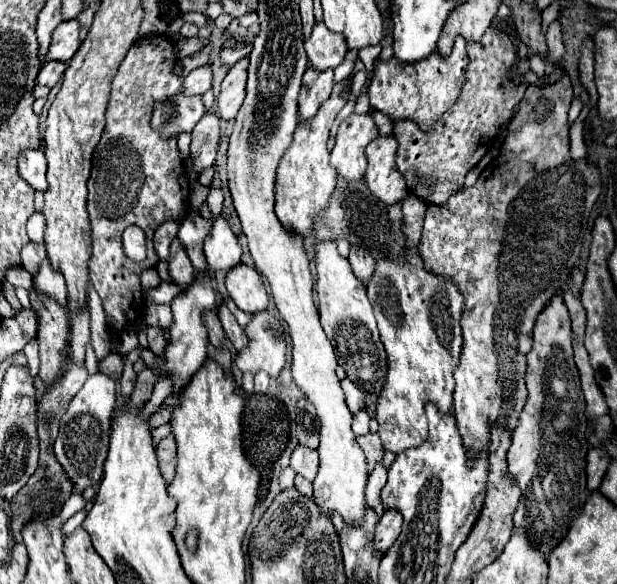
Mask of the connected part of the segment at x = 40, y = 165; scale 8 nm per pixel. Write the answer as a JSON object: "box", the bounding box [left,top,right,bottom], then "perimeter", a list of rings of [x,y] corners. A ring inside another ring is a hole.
{"box":[18,150,46,190],"perimeter":[[[24,150],[18,156],[18,172],[34,190],[46,190],[46,158],[42,150]]]}

